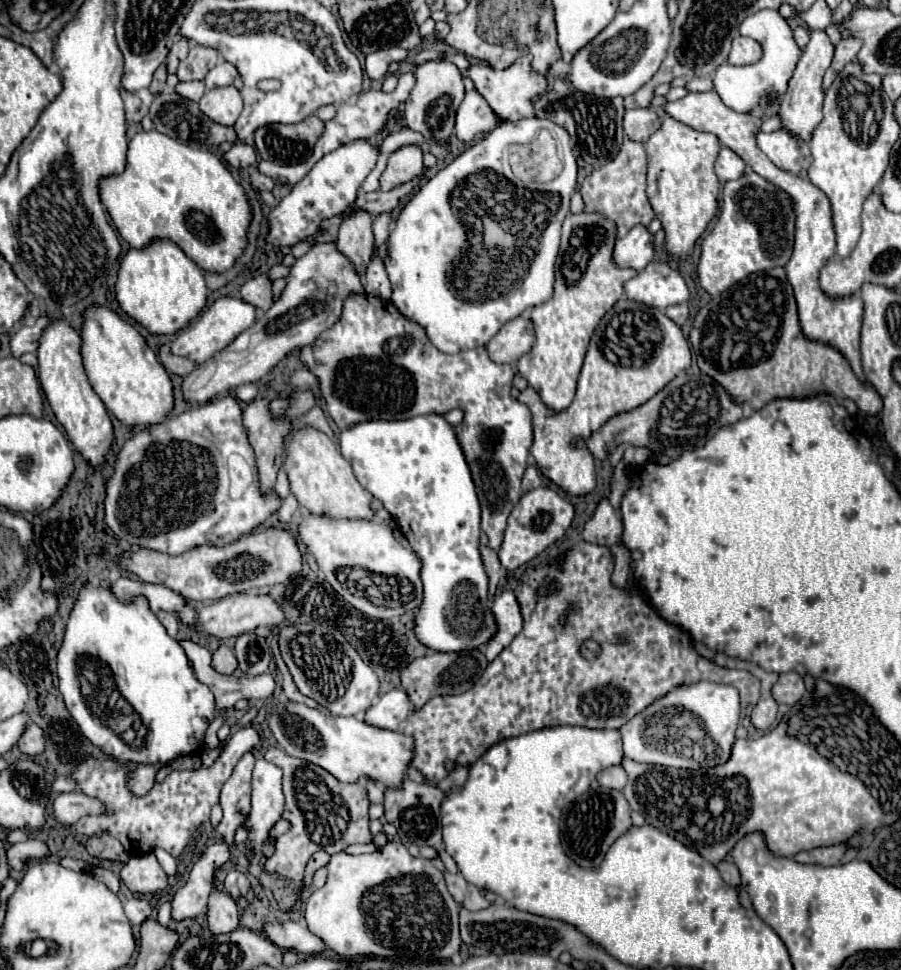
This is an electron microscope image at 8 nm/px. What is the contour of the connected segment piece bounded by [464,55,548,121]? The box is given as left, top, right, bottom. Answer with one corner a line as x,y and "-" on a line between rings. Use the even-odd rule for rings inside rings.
532,55
518,57
506,69
494,69
490,65
478,63
478,65
470,65
464,71
464,77
470,77
470,81
474,83
476,91
488,101
488,105
492,107
492,111
502,121
518,121
518,119
534,117
534,99
538,99
538,95
542,95
548,89
546,75
536,73
530,63
532,63

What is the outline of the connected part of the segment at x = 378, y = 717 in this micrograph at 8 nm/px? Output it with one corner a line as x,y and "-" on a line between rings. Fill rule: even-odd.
392,689
392,691
384,693
378,699
378,703
374,703
370,709
366,709
364,721
378,729
396,731
398,725
408,717
410,709
412,709
412,703
410,703
406,691

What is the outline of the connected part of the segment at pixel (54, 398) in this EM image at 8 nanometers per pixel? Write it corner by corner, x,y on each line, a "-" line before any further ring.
52,319
42,331
38,341
38,379
56,419
64,425
74,447
94,467
98,467
104,463
106,451
112,445
112,423
102,399
96,395
96,391
88,383
88,377
82,365
80,345
82,345
82,339
78,331
74,331
64,319

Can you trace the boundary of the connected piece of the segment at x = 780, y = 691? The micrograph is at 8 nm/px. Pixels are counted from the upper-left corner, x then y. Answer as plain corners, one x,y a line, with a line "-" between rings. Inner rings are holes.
796,671
790,673
782,673
780,679
774,683
772,687
772,695
778,703
788,703
794,705
802,695
806,693
804,689
804,681

